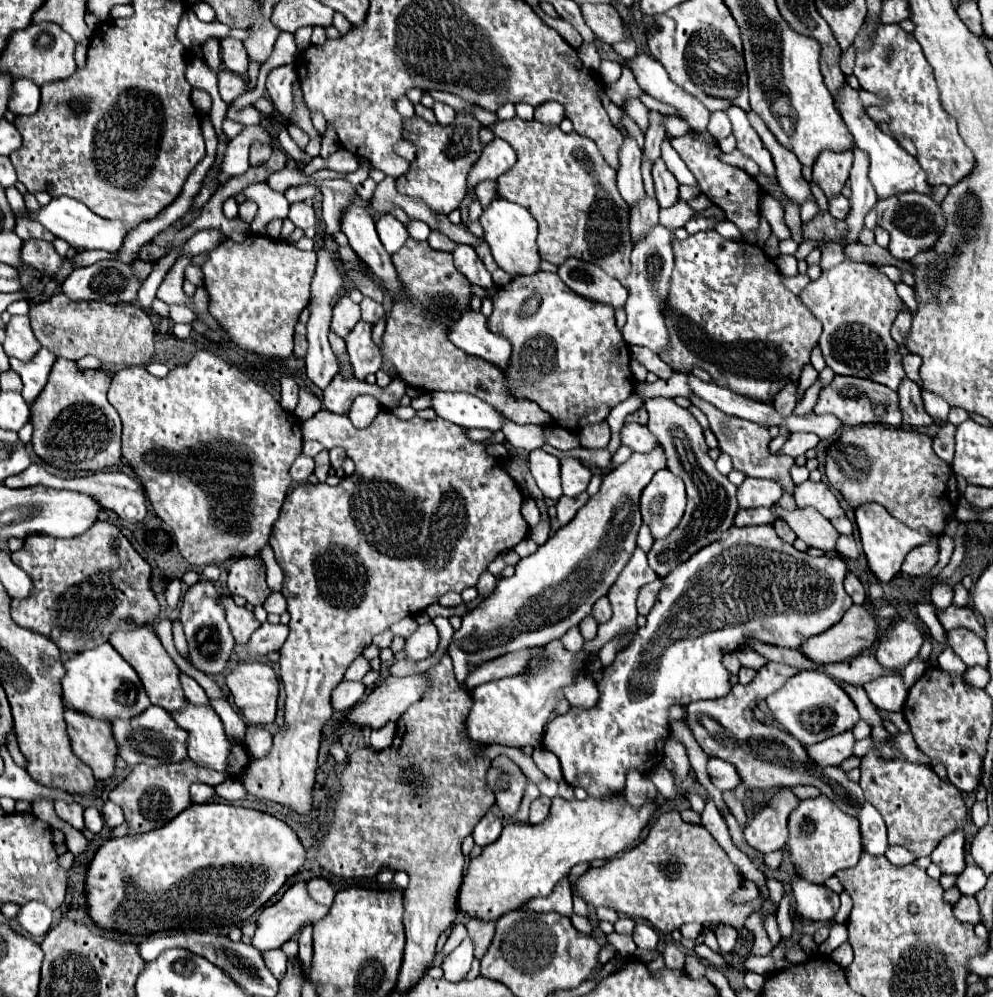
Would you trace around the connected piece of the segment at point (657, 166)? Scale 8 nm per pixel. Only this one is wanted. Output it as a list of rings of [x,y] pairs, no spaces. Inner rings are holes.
[[[657,159],[653,163],[653,181],[655,181],[655,195],[661,207],[671,207],[679,199],[679,183],[669,173],[665,163]]]

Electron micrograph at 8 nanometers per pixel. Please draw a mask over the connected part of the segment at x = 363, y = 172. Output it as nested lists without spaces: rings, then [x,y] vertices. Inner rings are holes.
[[[361,165],[361,167],[359,167],[355,173],[345,175],[345,179],[351,183],[351,187],[353,187],[353,189],[357,189],[357,187],[359,187],[359,185],[361,185],[361,183],[367,179],[367,177],[369,177],[369,169],[367,169],[365,165]]]

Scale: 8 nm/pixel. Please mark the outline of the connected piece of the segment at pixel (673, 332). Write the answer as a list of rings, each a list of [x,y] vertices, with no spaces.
[[[715,229],[689,235],[685,241],[675,241],[675,271],[669,297],[663,305],[663,317],[669,329],[669,345],[659,357],[673,371],[691,373],[699,367],[707,371],[717,385],[761,403],[773,403],[787,383],[799,381],[821,337],[821,323],[809,313],[805,303],[785,287],[783,275],[765,251],[747,241],[725,239]]]

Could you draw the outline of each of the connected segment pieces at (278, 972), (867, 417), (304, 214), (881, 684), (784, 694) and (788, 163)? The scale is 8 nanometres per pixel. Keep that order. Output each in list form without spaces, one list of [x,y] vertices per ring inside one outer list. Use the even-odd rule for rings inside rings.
[[[277,949],[277,951],[263,953],[263,959],[265,964],[269,965],[269,969],[273,971],[273,975],[281,981],[287,973],[287,955],[281,949]]]
[[[835,375],[833,383],[821,389],[819,401],[813,409],[817,415],[831,413],[835,415],[843,425],[865,425],[865,423],[885,423],[891,427],[901,425],[901,409],[899,409],[899,395],[891,391],[885,385],[873,383],[869,379],[857,379],[857,377],[839,377]]]
[[[301,201],[301,203],[293,203],[293,205],[291,205],[289,219],[291,219],[291,221],[295,223],[295,227],[299,227],[299,229],[313,227],[313,225],[315,225],[315,221],[317,221],[313,207],[305,205],[303,201]]]
[[[895,671],[893,675],[881,675],[875,681],[863,685],[873,705],[887,709],[887,711],[901,711],[907,697],[907,687],[903,675]]]
[[[803,671],[791,677],[781,689],[767,697],[767,707],[775,721],[779,721],[781,727],[803,745],[813,745],[827,737],[849,731],[859,721],[859,713],[845,689],[841,689],[835,679],[815,671]]]
[[[747,113],[751,125],[757,129],[763,145],[769,149],[773,161],[775,161],[775,177],[779,181],[779,187],[783,189],[783,193],[797,205],[803,205],[807,199],[813,199],[813,193],[809,189],[809,183],[803,179],[801,175],[801,163],[797,161],[795,153],[789,151],[787,147],[783,147],[773,133],[765,127],[765,123],[761,121],[761,117],[757,113]]]

